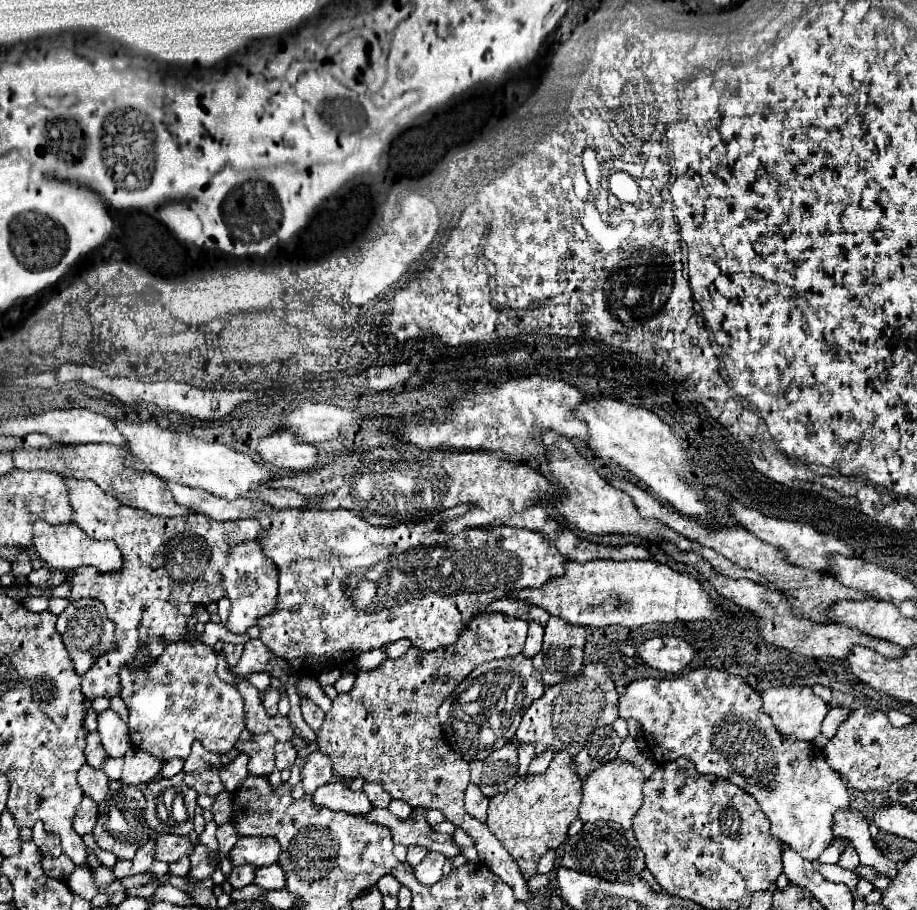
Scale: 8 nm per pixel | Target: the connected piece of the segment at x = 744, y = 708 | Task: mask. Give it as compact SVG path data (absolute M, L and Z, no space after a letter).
M709 667L693 669L675 679L637 679L627 685L619 699L619 717L633 717L641 723L649 751L659 765L675 761L677 757L687 757L697 765L701 775L713 773L753 795L771 821L771 835L795 849L801 857L813 861L833 841L833 813L849 805L849 793L841 775L827 765L823 751L815 745L797 741L795 737L785 739L771 717L763 713L759 693L755 693L745 679Z

